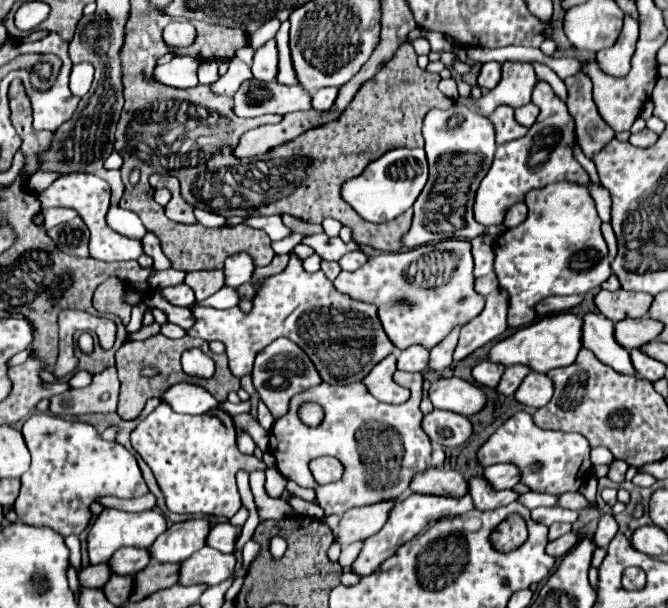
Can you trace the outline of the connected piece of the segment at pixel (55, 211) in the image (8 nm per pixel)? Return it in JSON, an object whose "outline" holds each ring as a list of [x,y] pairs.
{"outline":[[[46,208],[46,210],[42,210],[42,214],[44,214],[46,230],[50,230],[56,224],[64,224],[64,222],[72,220],[74,216],[78,216],[78,212],[74,212],[74,208]]]}

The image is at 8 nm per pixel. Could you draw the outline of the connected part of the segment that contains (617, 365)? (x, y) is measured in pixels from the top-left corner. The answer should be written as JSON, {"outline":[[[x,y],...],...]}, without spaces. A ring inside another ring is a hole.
{"outline":[[[584,314],[584,346],[596,354],[600,362],[620,374],[636,376],[630,364],[630,352],[614,340],[614,324],[600,314]]]}

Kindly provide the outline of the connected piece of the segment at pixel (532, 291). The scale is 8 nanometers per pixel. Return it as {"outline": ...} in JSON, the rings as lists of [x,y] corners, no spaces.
{"outline":[[[556,182],[544,188],[536,188],[526,194],[526,206],[528,206],[528,218],[520,226],[500,234],[492,244],[496,254],[494,272],[498,278],[498,284],[502,290],[510,294],[508,324],[512,330],[532,324],[536,320],[534,306],[542,302],[544,298],[566,296],[566,294],[586,294],[588,290],[598,288],[602,282],[606,282],[612,274],[608,248],[600,232],[602,222],[598,218],[594,200],[584,186],[570,184],[570,182]]]}

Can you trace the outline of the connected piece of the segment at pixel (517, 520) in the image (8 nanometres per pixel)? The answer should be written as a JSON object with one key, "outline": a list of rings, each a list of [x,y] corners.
{"outline":[[[508,516],[504,524],[498,524],[498,528],[492,532],[490,542],[494,544],[496,552],[510,552],[514,548],[520,548],[526,542],[526,522],[522,516]]]}

